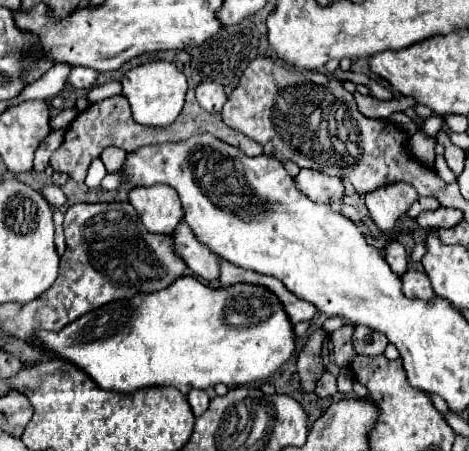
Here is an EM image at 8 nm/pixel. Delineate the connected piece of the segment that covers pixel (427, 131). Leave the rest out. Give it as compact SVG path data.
M433 116L433 118L427 118L427 120L425 120L425 124L423 124L421 132L423 132L425 136L429 136L429 138L435 138L435 136L437 136L437 132L441 130L441 126L443 126L443 120Z

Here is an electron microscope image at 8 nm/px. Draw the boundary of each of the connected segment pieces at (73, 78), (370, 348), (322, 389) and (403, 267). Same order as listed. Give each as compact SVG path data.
M75 66L71 68L69 76L67 76L67 84L73 88L85 88L89 90L97 80L97 72L93 68L85 68L85 66Z
M355 326L353 336L359 336L359 340L353 342L355 352L363 354L363 356L379 356L379 354L385 352L385 348L389 344L385 334L377 332L377 330L371 330L367 326Z
M325 372L319 382L317 382L317 388L315 388L315 394L319 398L329 398L329 396L335 396L337 394L337 380L333 374Z
M393 240L385 246L385 252L383 252L383 258L387 260L389 268L397 274L397 276L403 276L407 272L407 254L405 254L405 248Z

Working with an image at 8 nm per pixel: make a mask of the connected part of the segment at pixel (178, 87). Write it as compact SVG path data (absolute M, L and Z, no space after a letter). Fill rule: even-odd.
M161 60L129 70L121 80L121 84L123 84L123 94L131 104L135 122L145 126L169 126L179 116L189 88L185 74L177 70L173 62L161 62Z

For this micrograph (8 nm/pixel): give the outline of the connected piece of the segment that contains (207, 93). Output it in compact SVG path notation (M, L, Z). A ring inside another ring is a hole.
M203 82L203 84L197 86L195 92L197 92L197 102L207 112L219 112L223 108L225 100L227 100L223 86L217 84L217 82Z

